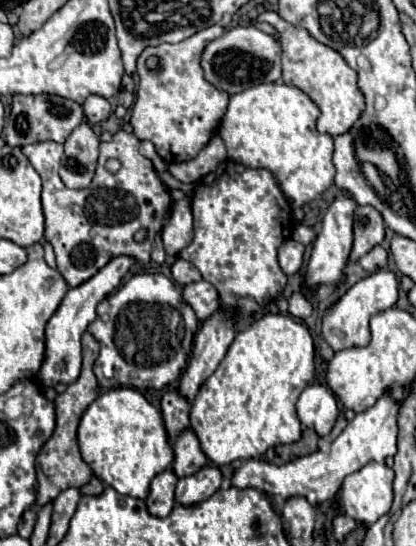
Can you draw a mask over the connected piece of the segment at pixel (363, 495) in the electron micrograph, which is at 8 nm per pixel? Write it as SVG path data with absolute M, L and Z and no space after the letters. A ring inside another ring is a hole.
M375 461L347 475L341 487L345 511L361 523L375 523L393 505L393 479L393 469Z

